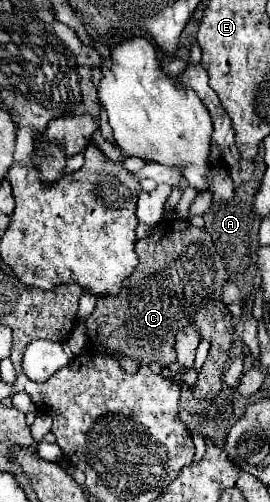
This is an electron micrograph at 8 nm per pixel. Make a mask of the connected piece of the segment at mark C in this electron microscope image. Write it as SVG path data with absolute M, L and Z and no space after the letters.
M163 219L151 231L149 237L137 239L135 253L139 255L139 265L137 265L135 273L129 279L125 279L123 289L119 291L119 297L115 299L115 297L107 295L107 297L97 299L95 311L85 321L89 343L97 351L109 349L109 351L121 353L129 359L135 359L137 363L169 365L169 363L177 361L174 348L175 333L185 323L199 325L203 339L210 340L209 357L199 371L199 379L195 381L195 401L197 401L195 419L185 419L185 425L199 431L199 421L207 421L205 433L201 433L201 435L203 437L211 435L215 445L223 447L225 437L233 425L233 423L229 423L229 417L233 417L237 411L245 411L245 407L247 407L247 399L237 393L237 385L239 385L239 377L243 375L243 367L245 367L243 363L245 361L241 359L241 361L235 361L235 367L231 365L233 361L229 357L229 347L233 341L233 323L231 323L231 313L227 311L227 307L219 299L221 287L227 281L225 265L223 265L219 253L215 251L211 235L205 229L193 227L189 221L183 221L183 219Z

